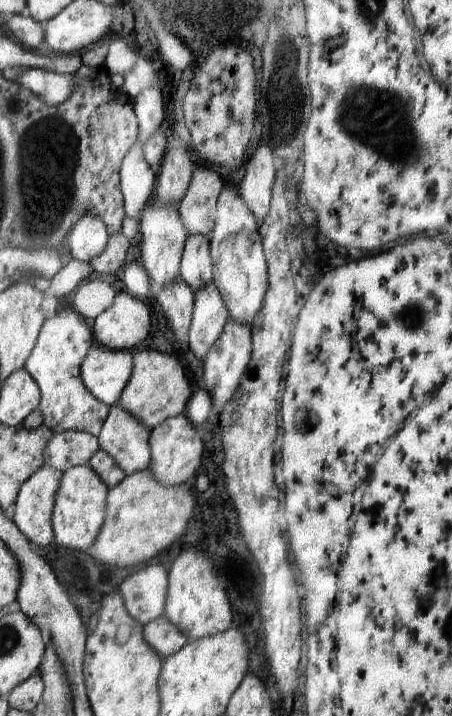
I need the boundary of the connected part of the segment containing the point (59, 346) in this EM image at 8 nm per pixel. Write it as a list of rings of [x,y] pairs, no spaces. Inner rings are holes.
[[[61,306],[60,312],[56,312],[56,316],[50,318],[50,320],[45,320],[36,345],[30,356],[28,356],[28,360],[25,360],[24,369],[32,376],[41,394],[39,410],[44,416],[43,425],[52,431],[53,434],[83,431],[97,438],[110,412],[110,407],[100,402],[100,400],[96,400],[82,384],[80,366],[84,356],[88,354],[88,350],[95,344],[92,331],[88,328],[89,325],[89,322],[84,320],[75,310]]]

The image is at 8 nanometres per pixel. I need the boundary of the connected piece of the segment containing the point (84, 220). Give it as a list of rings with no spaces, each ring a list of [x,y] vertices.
[[[84,214],[74,228],[68,232],[64,246],[68,248],[71,260],[91,262],[94,256],[106,250],[110,234],[105,223],[92,214]]]

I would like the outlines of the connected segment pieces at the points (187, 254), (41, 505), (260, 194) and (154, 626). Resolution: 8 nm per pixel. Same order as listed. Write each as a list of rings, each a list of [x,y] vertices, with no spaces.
[[[189,234],[181,258],[180,280],[193,292],[213,283],[212,260],[210,258],[209,237]]]
[[[43,466],[20,488],[11,520],[34,547],[48,546],[50,542],[55,542],[51,519],[60,476],[62,476],[60,471],[50,468],[50,466]]]
[[[259,142],[256,151],[246,161],[244,177],[239,184],[241,197],[250,207],[259,225],[262,224],[263,218],[268,214],[272,200],[271,194],[274,178],[276,178],[272,160],[272,150]]]
[[[164,615],[143,626],[143,638],[161,659],[176,654],[188,643],[187,637]]]

